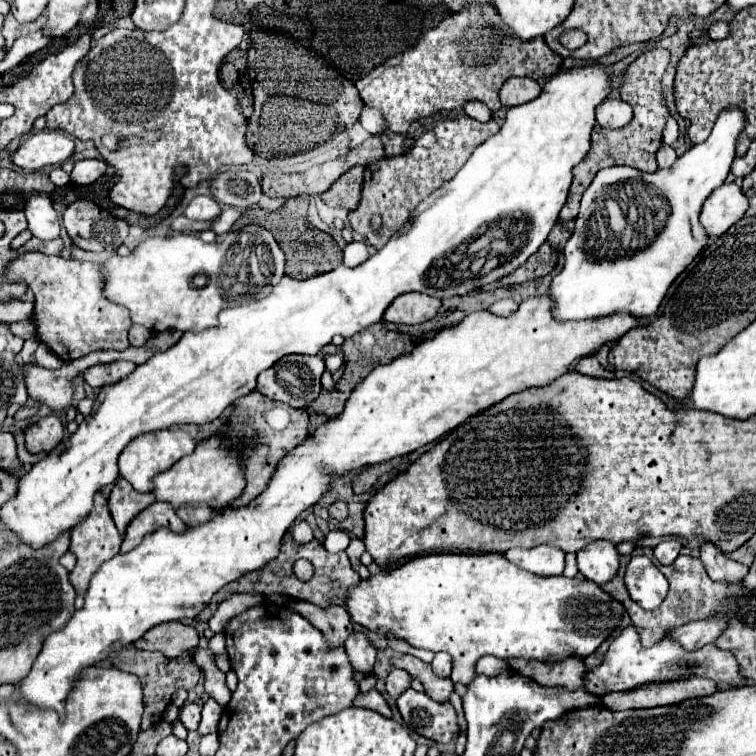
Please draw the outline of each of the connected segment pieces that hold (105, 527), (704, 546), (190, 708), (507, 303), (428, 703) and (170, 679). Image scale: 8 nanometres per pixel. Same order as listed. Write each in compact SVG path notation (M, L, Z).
M98 492L94 496L94 508L90 512L88 518L84 518L74 530L72 530L72 542L70 542L70 552L76 556L76 566L70 572L70 584L74 586L76 594L84 596L90 584L92 574L112 556L116 556L120 552L120 544L122 544L122 534L118 532L118 528L114 526L114 520L110 516L108 510L108 500Z
M710 542L700 544L700 560L712 580L738 582L740 578L744 578L748 574L748 568L744 564L726 558L726 554L722 550L718 550L716 546L712 546Z
M196 702L194 704L184 704L180 708L180 720L186 726L186 730L196 730L198 728L198 724L200 724L200 710L202 710L202 706L196 704Z
M504 298L504 300L494 302L488 310L490 310L492 314L498 314L498 316L510 316L512 312L518 310L518 304L516 304L512 298Z
M408 688L396 702L408 728L420 736L446 744L458 734L456 712L450 702L436 704L432 698L412 688Z
M128 646L112 658L112 664L114 664L114 668L118 668L122 672L136 674L142 682L142 692L144 692L142 730L150 728L154 722L158 722L164 716L164 708L170 704L172 694L176 690L180 690L180 688L192 690L198 684L198 678L200 678L200 668L194 664L190 652L184 652L174 660L166 660L160 652L144 652L144 650L136 650L134 646Z

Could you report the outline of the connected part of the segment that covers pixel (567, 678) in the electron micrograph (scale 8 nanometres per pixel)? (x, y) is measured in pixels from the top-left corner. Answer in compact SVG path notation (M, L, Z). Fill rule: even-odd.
M570 656L568 660L556 660L556 664L544 664L540 660L506 660L508 666L528 676L530 680L542 684L542 686L562 686L568 690L584 688L584 660Z

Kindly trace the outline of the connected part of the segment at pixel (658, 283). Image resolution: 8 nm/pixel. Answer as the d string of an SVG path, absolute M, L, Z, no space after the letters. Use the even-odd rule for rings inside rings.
M728 108L718 116L708 140L686 150L672 164L672 168L646 174L630 166L612 166L596 174L596 178L582 196L574 234L564 246L564 258L566 258L564 270L558 276L554 276L550 286L550 296L556 302L554 304L556 320L586 320L596 316L608 316L614 312L630 312L638 318L650 318L656 314L670 284L708 246L708 234L704 232L698 216L708 194L714 192L718 186L722 186L722 182L726 180L730 172L730 164L734 160L736 138L742 128L744 128L744 112L738 108ZM608 196L618 200L618 204L626 214L628 228L622 238L616 238L608 230L608 214L604 210L604 202Z

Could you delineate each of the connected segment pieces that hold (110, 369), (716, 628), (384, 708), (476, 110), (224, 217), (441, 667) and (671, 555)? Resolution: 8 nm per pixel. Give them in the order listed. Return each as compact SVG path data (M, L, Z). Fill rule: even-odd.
M110 362L110 364L98 364L82 372L82 378L92 388L102 388L106 384L114 384L128 376L136 368L134 362Z
M714 616L714 620L712 618L710 620L694 620L680 628L674 628L668 632L668 636L672 636L672 640L676 640L682 648L696 650L696 648L702 648L704 644L714 642L722 634L724 626L726 626L724 620Z
M372 688L370 692L366 692L366 694L358 694L356 700L354 700L354 706L370 708L370 710L374 710L374 712L386 716L386 718L392 718L392 712L390 712L386 700L384 700L382 694L380 694L378 690L374 690L374 688Z
M468 102L468 106L464 106L464 112L478 122L488 122L492 118L492 112L482 102Z
M226 208L226 210L216 218L216 222L212 222L210 230L216 232L216 234L224 234L224 232L230 230L230 226L232 226L238 218L240 218L240 212L236 212L234 208Z
M438 652L434 662L432 662L432 670L436 676L440 678L448 678L450 676L450 670L452 670L452 664L450 664L450 654L444 654L444 652Z
M662 540L656 548L654 548L654 556L660 564L672 564L676 560L676 556L680 554L682 544L678 540Z

